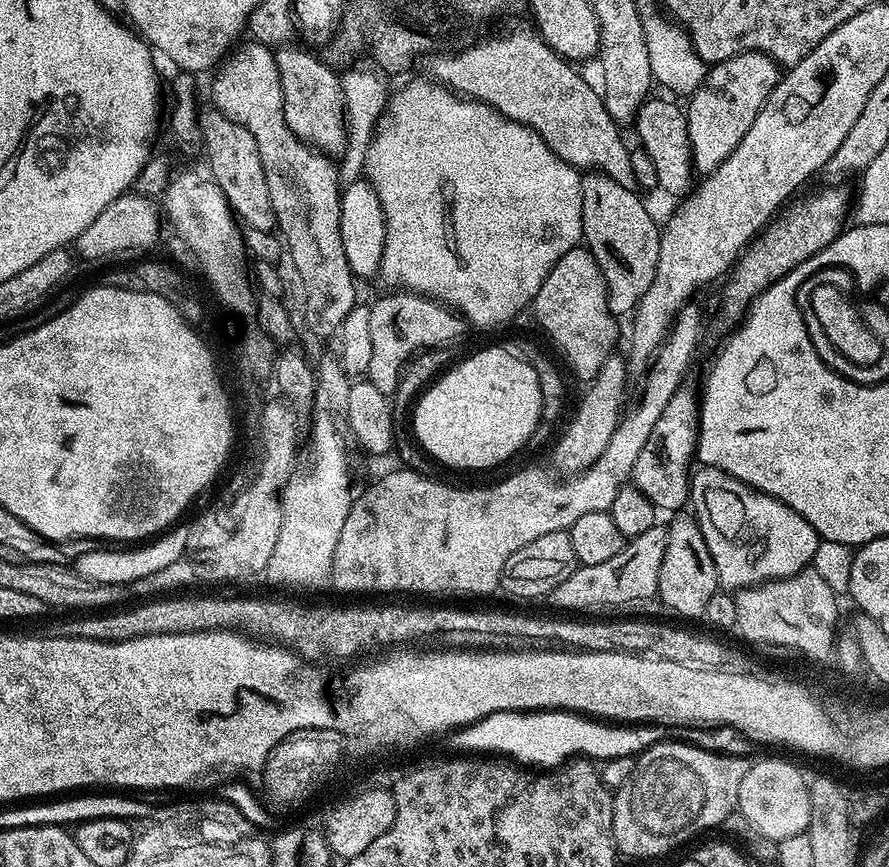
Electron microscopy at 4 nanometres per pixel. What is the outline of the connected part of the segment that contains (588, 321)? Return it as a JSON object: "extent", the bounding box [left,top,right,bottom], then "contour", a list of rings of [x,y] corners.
{"extent":[535,247,618,382],"contour":[[[587,247],[571,248],[566,254],[562,254],[562,258],[558,258],[554,270],[546,274],[542,290],[538,290],[535,308],[537,322],[560,347],[573,374],[583,382],[591,382],[608,356],[613,355],[618,320],[608,305],[608,287],[602,278],[602,270]]]}

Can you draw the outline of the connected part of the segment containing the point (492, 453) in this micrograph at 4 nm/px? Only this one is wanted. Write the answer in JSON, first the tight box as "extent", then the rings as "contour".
{"extent":[410,348,542,468],"contour":[[[484,348],[460,365],[449,367],[435,382],[424,389],[410,416],[410,428],[414,440],[436,460],[452,468],[492,468],[508,460],[542,424],[542,390],[538,386],[538,374],[520,356],[504,348]]]}

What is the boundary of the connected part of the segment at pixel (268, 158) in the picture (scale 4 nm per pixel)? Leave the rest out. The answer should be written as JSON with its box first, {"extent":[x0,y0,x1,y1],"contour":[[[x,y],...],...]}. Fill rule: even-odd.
{"extent":[212,40,358,338],"contour":[[[248,40],[239,43],[221,63],[212,84],[213,107],[226,114],[231,121],[245,126],[258,144],[262,170],[269,187],[270,204],[274,208],[277,229],[283,238],[288,258],[298,274],[304,296],[304,318],[307,330],[316,338],[331,338],[339,331],[343,320],[358,302],[356,278],[352,275],[341,238],[340,172],[335,161],[323,151],[317,151],[302,142],[288,128],[284,116],[283,92],[273,49]],[[326,308],[323,316],[318,309]]]}

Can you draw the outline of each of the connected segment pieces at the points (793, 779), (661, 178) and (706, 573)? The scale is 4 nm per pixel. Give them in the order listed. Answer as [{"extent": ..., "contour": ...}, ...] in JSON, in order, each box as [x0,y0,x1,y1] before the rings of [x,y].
[{"extent":[738,760,810,842],"contour":[[[760,760],[757,764],[753,763],[751,767],[749,767],[746,775],[742,778],[742,786],[738,790],[739,815],[744,815],[745,818],[748,819],[749,822],[752,823],[753,826],[756,827],[766,839],[771,840],[771,842],[777,842],[782,839],[791,838],[795,835],[807,833],[808,823],[810,822],[810,798],[808,797],[808,785],[809,781],[807,779],[804,780],[803,774],[800,773],[799,770],[796,769],[795,766],[788,760]]]},{"extent":[634,99,694,198],"contour":[[[645,99],[643,106],[636,112],[634,129],[639,147],[650,154],[650,162],[654,162],[654,171],[658,173],[659,191],[669,192],[675,198],[683,198],[694,187],[694,169],[692,167],[692,151],[688,137],[688,117],[685,109],[675,104],[672,100]]]},{"extent":[658,514,720,617],"contour":[[[680,514],[673,524],[667,525],[666,554],[662,558],[662,570],[658,574],[658,600],[661,600],[672,612],[680,616],[703,617],[706,602],[720,588],[720,579],[716,573],[714,560],[706,550],[706,540],[702,538],[702,530],[696,525],[691,515]]]}]

